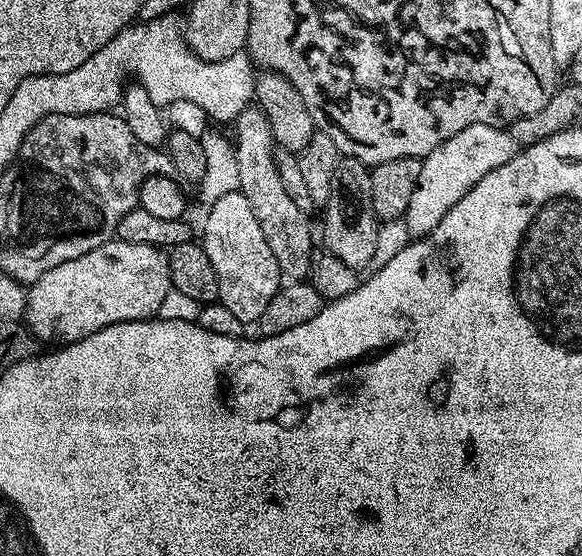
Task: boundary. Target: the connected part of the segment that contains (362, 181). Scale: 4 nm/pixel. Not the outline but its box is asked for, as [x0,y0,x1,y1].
[321,157,380,271]

